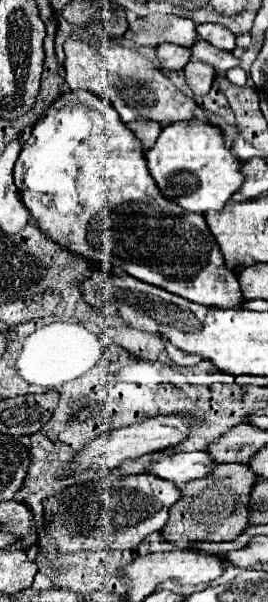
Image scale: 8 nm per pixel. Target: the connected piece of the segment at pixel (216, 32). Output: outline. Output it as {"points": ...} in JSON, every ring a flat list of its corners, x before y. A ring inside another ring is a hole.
{"points":[[200,24,198,34,202,36,202,40,208,40,210,44,214,44,214,46,218,46,222,50,228,50,228,52,232,52,234,46,236,46,234,44,236,36,228,28,224,28,220,24]]}

